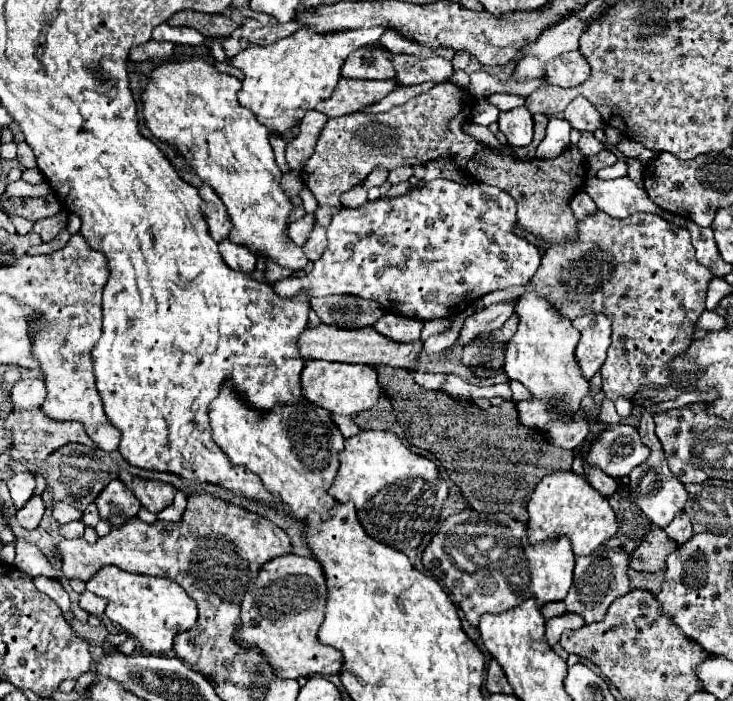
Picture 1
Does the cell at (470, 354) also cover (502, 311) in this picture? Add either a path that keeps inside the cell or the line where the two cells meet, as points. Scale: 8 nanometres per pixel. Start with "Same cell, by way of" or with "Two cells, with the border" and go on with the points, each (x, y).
Two cells, with the border (459, 348), (472, 342), (474, 338), (481, 338), (486, 334), (499, 330), (499, 327), (502, 327), (510, 319), (510, 316), (515, 313)

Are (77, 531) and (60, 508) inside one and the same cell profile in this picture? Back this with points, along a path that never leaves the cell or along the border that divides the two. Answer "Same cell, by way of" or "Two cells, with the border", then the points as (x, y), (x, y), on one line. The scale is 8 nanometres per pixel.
Two cells, with the border (61, 525), (82, 519)

